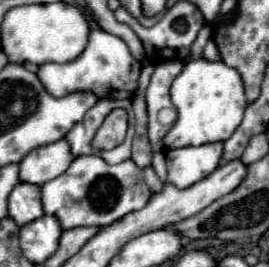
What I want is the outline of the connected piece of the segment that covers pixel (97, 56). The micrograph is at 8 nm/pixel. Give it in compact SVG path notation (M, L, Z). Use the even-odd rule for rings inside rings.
M92 28L86 50L72 62L66 64L42 64L38 68L38 78L50 96L62 98L72 92L92 92L100 100L116 94L116 100L132 98L138 88L142 64L132 58L126 42L102 28ZM108 92L108 94L106 94Z

